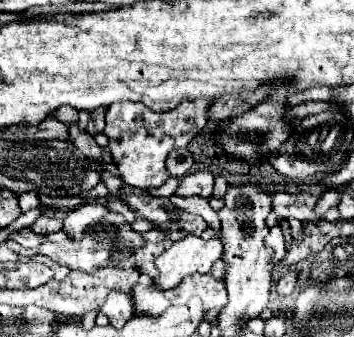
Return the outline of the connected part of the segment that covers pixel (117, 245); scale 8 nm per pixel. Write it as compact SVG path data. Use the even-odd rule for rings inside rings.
M108 212L102 222L108 222L108 224L116 224L118 228L118 234L114 236L114 230L106 228L106 232L112 232L112 234L104 234L104 232L92 232L90 228L84 232L84 238L82 240L76 240L72 246L70 246L70 268L80 268L84 272L94 272L96 268L100 266L116 266L116 268L134 268L136 266L136 260L134 260L134 254L136 250L140 250L140 246L144 246L144 238L134 232L120 214L114 214L114 212Z

